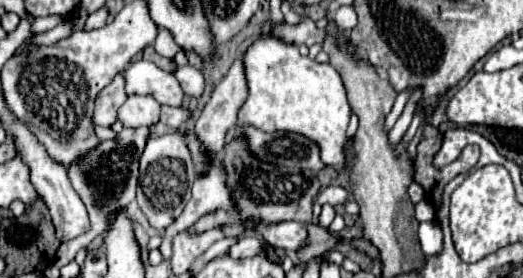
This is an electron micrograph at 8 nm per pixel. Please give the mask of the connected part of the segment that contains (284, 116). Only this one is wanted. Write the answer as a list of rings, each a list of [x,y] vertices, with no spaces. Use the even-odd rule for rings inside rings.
[[[265,34],[249,44],[243,62],[249,96],[239,110],[239,124],[249,124],[263,132],[285,130],[303,134],[319,146],[319,156],[325,166],[345,172],[345,146],[351,142],[347,136],[351,108],[337,70],[331,64],[319,64],[307,56],[301,56],[297,46]]]

